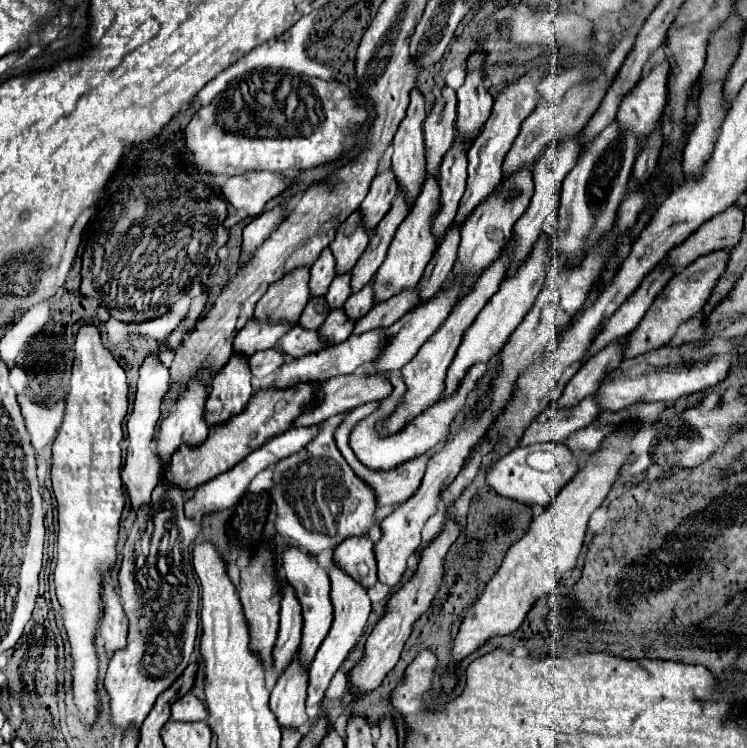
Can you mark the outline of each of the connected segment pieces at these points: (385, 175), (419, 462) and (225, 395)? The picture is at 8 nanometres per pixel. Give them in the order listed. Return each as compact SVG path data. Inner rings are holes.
M392 167L378 171L378 175L370 183L370 191L366 199L360 205L360 211L364 215L364 225L368 231L372 231L376 223L386 215L396 193L398 193L398 183Z
M346 423L336 429L338 449L344 455L344 459L348 461L348 465L356 471L356 475L362 475L362 479L368 481L370 487L374 487L378 505L394 505L394 503L402 503L404 499L408 499L408 495L412 495L412 491L416 491L416 487L420 485L428 459L432 457L432 451L428 451L416 459L408 459L406 463L402 463L398 467L374 471L374 469L366 467L364 463L360 463L360 459L356 459L356 455L352 453L352 447L350 447L352 429L354 427L346 425Z
M234 351L228 363L212 379L212 391L208 395L208 413L206 413L208 425L222 423L230 415L240 413L246 407L252 395L250 377L252 375L248 357Z

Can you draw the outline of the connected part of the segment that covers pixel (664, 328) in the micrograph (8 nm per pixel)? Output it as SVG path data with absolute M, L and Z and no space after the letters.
M718 249L712 251L708 255L698 257L694 263L690 263L688 267L680 269L672 281L668 281L668 285L664 287L664 291L654 299L652 307L646 311L644 319L640 321L640 325L628 335L628 351L624 351L624 357L636 357L642 353L648 353L652 349L660 349L664 347L674 333L678 331L678 327L688 321L690 317L698 315L702 311L702 307L708 303L718 279L726 273L728 269L728 261L730 261L730 251Z

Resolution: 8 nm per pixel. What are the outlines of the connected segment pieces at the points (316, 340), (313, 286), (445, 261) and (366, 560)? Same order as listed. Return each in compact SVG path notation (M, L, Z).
M296 325L284 335L284 339L280 339L278 347L284 353L288 353L288 355L298 359L298 357L304 357L308 353L324 349L326 347L326 339L314 329L304 329L302 325Z
M326 247L320 253L320 257L314 261L312 271L310 271L310 291L312 291L312 297L324 295L328 291L334 275L336 275L336 259L334 259L330 247Z
M452 223L448 227L448 231L444 233L444 237L436 249L436 255L432 255L432 259L424 271L424 277L420 281L420 285L424 287L424 291L420 291L420 301L430 299L440 289L444 279L450 275L450 271L456 263L456 257L458 257L458 245L460 245L460 227L456 223Z
M352 537L336 547L332 561L362 587L370 589L378 581L376 577L376 555L370 537Z

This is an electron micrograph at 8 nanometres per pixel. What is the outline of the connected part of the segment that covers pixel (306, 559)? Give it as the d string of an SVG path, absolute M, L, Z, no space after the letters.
M288 547L282 555L282 567L286 573L288 583L294 587L296 599L302 605L302 641L296 653L296 659L300 661L302 667L310 667L320 643L324 641L324 635L328 635L330 623L332 623L332 603L330 603L330 577L328 573L316 563L316 557L300 551L298 547Z

